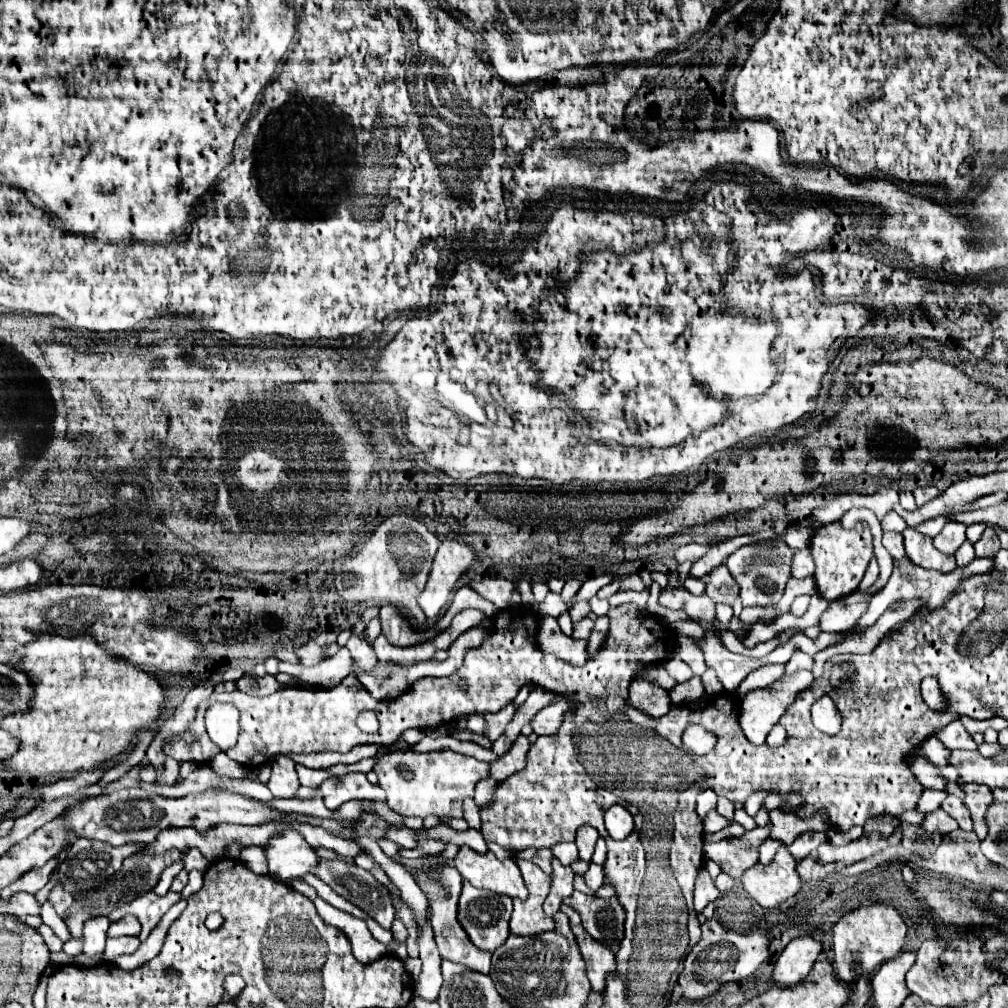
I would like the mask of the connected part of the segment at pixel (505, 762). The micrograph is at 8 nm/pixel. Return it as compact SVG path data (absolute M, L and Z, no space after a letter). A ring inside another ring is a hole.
M520 736L514 746L510 748L510 752L506 752L504 756L500 756L494 764L492 764L492 778L502 782L506 780L508 776L520 772L526 768L526 754L530 750L530 744L528 744L528 738L526 736Z

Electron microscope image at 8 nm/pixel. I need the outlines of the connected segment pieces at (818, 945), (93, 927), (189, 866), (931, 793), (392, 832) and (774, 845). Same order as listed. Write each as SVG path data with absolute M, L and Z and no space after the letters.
M814 936L794 938L774 964L772 982L778 982L782 986L794 986L802 982L812 970L820 952L822 952L822 942L816 940Z
M104 916L92 918L84 924L84 954L86 956L102 956L108 926L110 926L110 920Z
M190 848L190 852L182 854L180 858L184 860L184 869L188 872L191 870L206 870L208 864L210 864L196 848Z
M924 790L916 810L920 810L920 812L934 812L934 810L940 808L940 804L942 804L942 800L946 796L948 796L948 792L944 792L944 790Z
M391 824L386 838L406 848L413 848L417 844L416 830L404 826Z
M768 838L759 847L759 862L762 862L762 864L768 864L768 862L772 862L772 858L774 858L776 850L778 850L781 845L781 842Z

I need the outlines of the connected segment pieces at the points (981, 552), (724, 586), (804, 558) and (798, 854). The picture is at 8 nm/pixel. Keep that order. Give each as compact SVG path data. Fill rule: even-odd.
M986 528L984 536L974 544L974 548L976 548L976 556L980 556L980 558L996 556L996 552L1000 550L1000 540L992 528Z
M722 564L718 568L714 568L706 578L706 594L714 600L714 602L724 602L724 604L734 604L736 598L740 596L738 584L736 580L730 576L728 568Z
M804 548L799 550L794 554L792 559L792 575L795 578L802 579L802 577L807 577L813 575L815 572L815 564L812 558L809 548Z
M804 832L802 836L798 836L798 838L788 846L788 850L792 850L792 854L794 854L796 860L802 860L802 858L814 854L816 848L818 848L822 842L826 842L826 840L828 840L828 834L826 834L826 832Z

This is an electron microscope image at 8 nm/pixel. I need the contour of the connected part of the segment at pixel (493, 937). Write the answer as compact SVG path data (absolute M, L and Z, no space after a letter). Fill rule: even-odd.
M464 880L460 906L458 906L458 920L462 928L468 932L474 946L478 946L480 950L488 950L488 952L496 950L496 946L502 946L504 940L510 936L510 930L508 930L510 914L512 914L512 898L508 898L506 894L496 894L490 890L474 888L468 880Z

